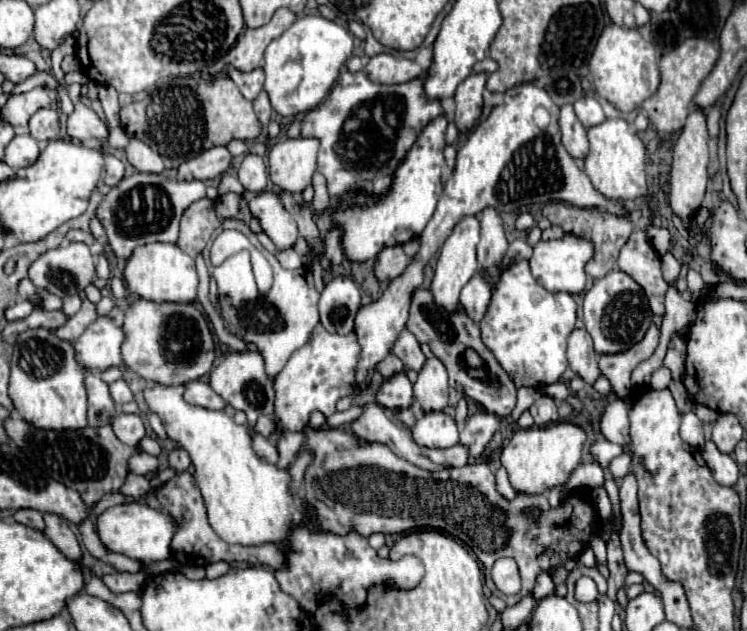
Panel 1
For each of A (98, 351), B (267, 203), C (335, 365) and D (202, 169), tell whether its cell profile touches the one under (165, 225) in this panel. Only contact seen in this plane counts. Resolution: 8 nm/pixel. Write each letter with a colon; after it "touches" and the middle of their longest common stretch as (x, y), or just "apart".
A: apart
B: apart
C: apart
D: touches (190, 180)

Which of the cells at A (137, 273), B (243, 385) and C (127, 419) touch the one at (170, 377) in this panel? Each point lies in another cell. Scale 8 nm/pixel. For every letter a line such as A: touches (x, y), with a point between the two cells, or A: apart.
A: touches (163, 301)
B: touches (210, 369)
C: apart

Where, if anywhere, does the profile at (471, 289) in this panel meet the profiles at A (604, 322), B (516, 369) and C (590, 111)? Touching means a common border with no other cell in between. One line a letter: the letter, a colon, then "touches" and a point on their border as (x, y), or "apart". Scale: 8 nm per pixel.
A: apart
B: touches (487, 306)
C: apart

